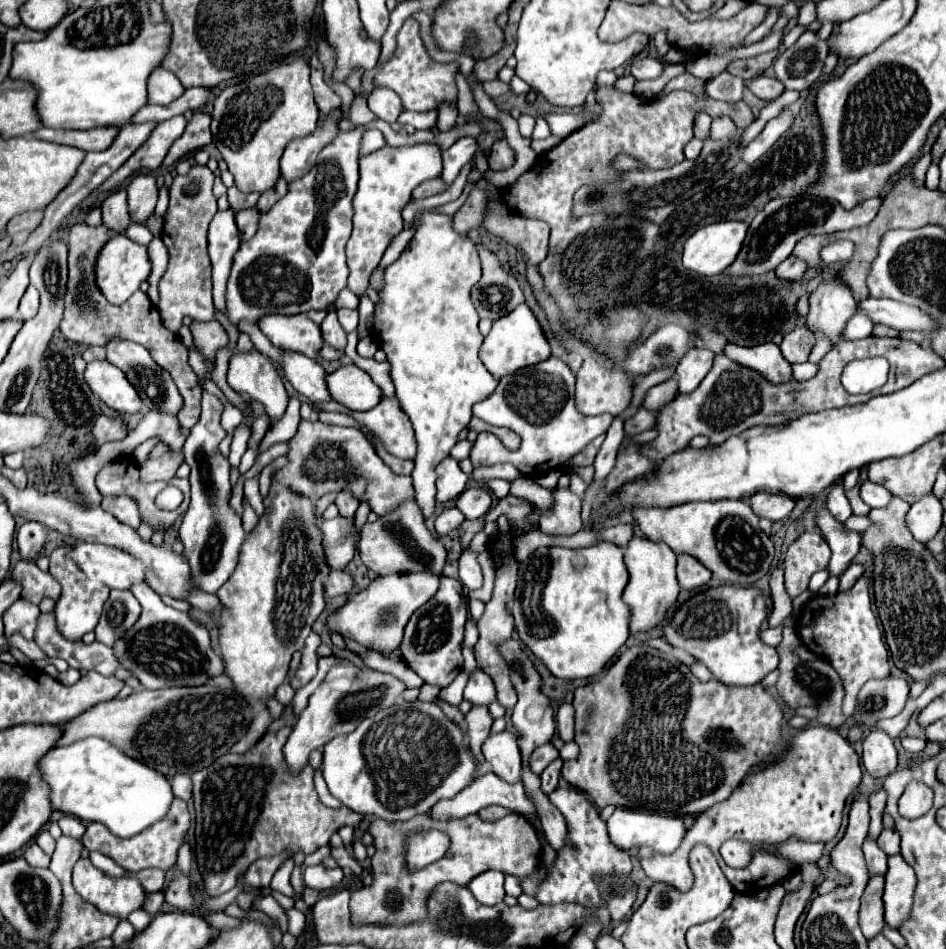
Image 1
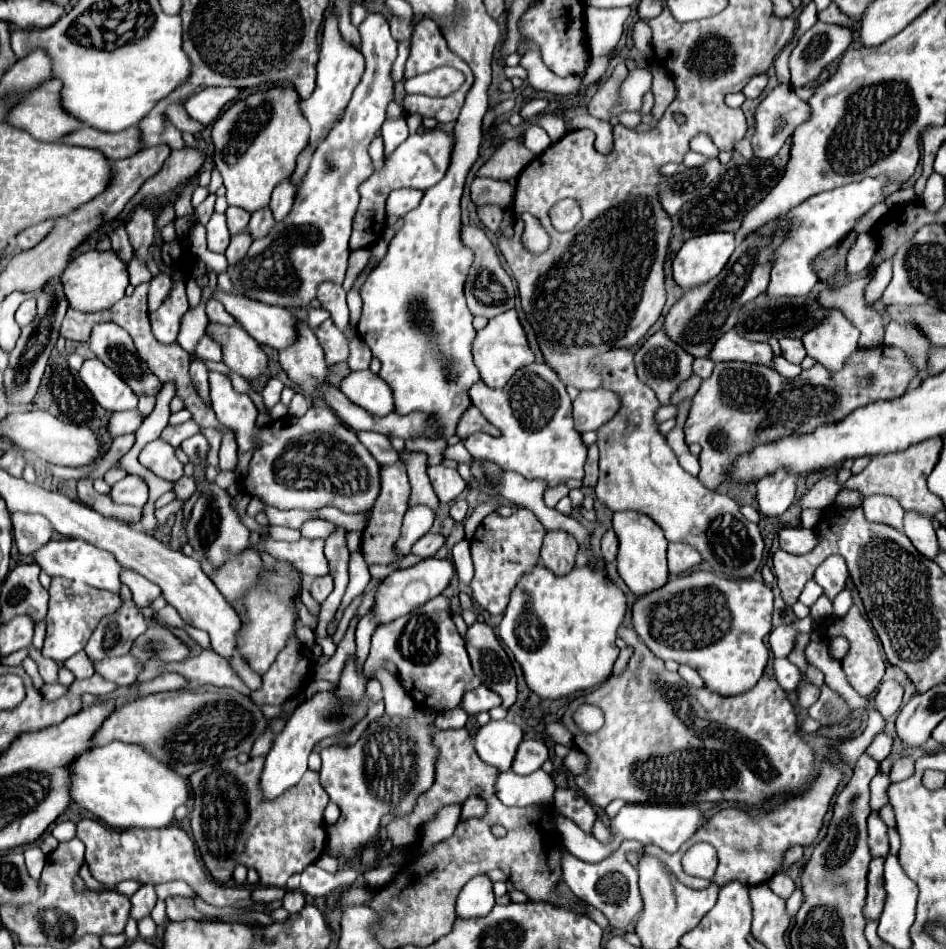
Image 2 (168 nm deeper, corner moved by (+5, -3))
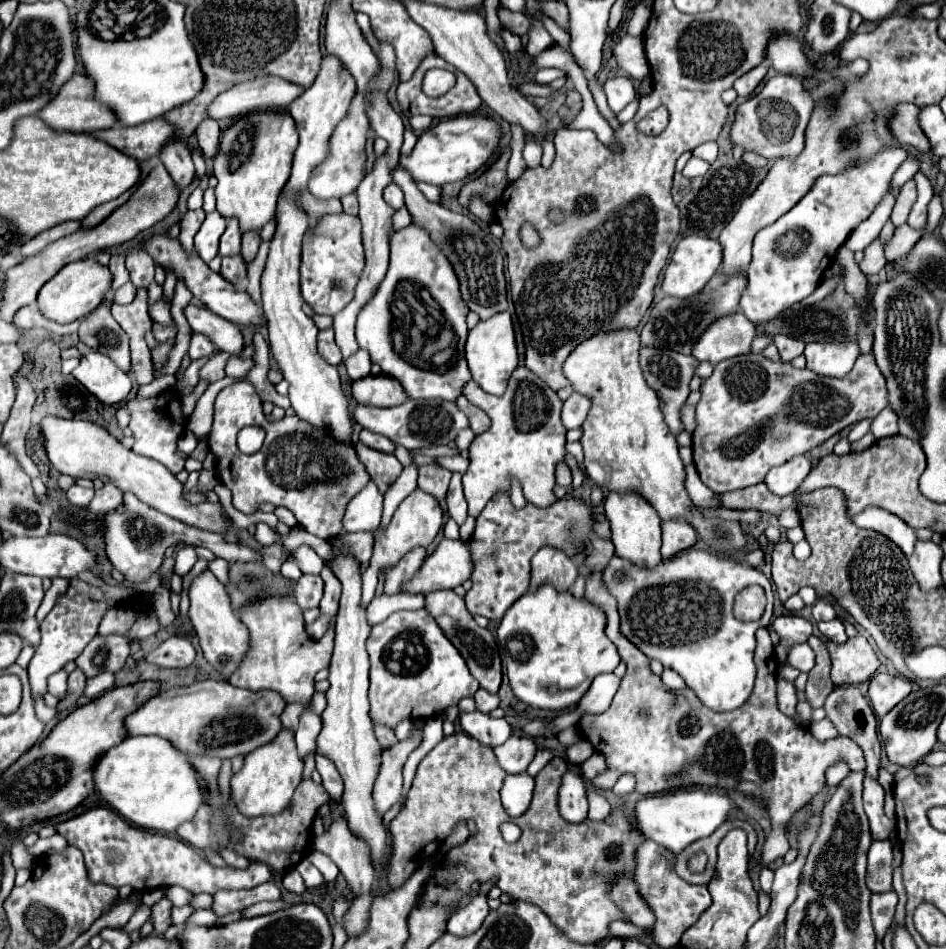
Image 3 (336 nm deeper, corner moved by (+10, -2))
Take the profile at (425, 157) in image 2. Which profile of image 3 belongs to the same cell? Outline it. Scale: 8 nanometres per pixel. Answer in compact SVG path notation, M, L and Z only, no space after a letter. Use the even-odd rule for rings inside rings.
M457 115L443 119L435 127L423 131L411 155L401 157L401 165L413 175L415 181L425 181L431 185L463 181L491 159L499 147L501 135L501 125L495 119L483 115Z

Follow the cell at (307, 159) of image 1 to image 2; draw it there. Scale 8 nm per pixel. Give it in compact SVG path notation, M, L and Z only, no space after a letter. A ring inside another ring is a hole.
M284 178L284 182L280 182L280 186L276 186L276 190L272 192L270 208L272 208L272 214L274 214L276 222L284 220L284 216L292 208L294 194L296 194L296 184L292 182L292 178Z

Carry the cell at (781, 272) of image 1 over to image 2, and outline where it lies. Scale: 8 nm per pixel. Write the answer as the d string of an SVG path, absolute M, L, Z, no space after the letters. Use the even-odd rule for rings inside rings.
M864 178L862 182L852 182L840 188L834 188L824 194L816 194L802 202L800 206L792 208L786 216L786 226L790 228L790 234L782 242L782 246L776 250L778 258L770 274L768 284L768 296L806 296L814 284L818 282L816 274L810 268L812 258L816 258L826 248L840 242L854 226L854 222L866 214L874 204L882 202L882 186L884 178Z

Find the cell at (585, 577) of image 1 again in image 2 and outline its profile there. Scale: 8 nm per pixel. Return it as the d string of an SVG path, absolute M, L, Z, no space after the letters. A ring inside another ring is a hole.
M540 562L520 578L516 588L510 594L510 604L506 608L506 614L500 622L500 638L506 642L506 646L514 652L514 658L520 662L524 670L526 684L532 692L536 692L540 698L562 698L580 690L590 690L592 686L604 682L612 666L618 658L620 648L616 646L616 634L622 626L626 616L626 596L620 590L620 586L604 574L596 574L596 570L572 568L566 576L556 576L546 566L540 566Z

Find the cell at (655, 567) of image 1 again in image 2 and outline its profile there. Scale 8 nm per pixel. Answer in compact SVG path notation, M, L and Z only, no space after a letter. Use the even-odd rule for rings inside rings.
M616 512L612 522L614 522L614 532L620 540L620 550L616 558L618 574L626 582L630 592L636 598L640 598L664 586L670 580L670 572L668 572L668 560L666 560L668 542L664 538L662 528L656 522L652 522L648 516L642 516L636 512Z

